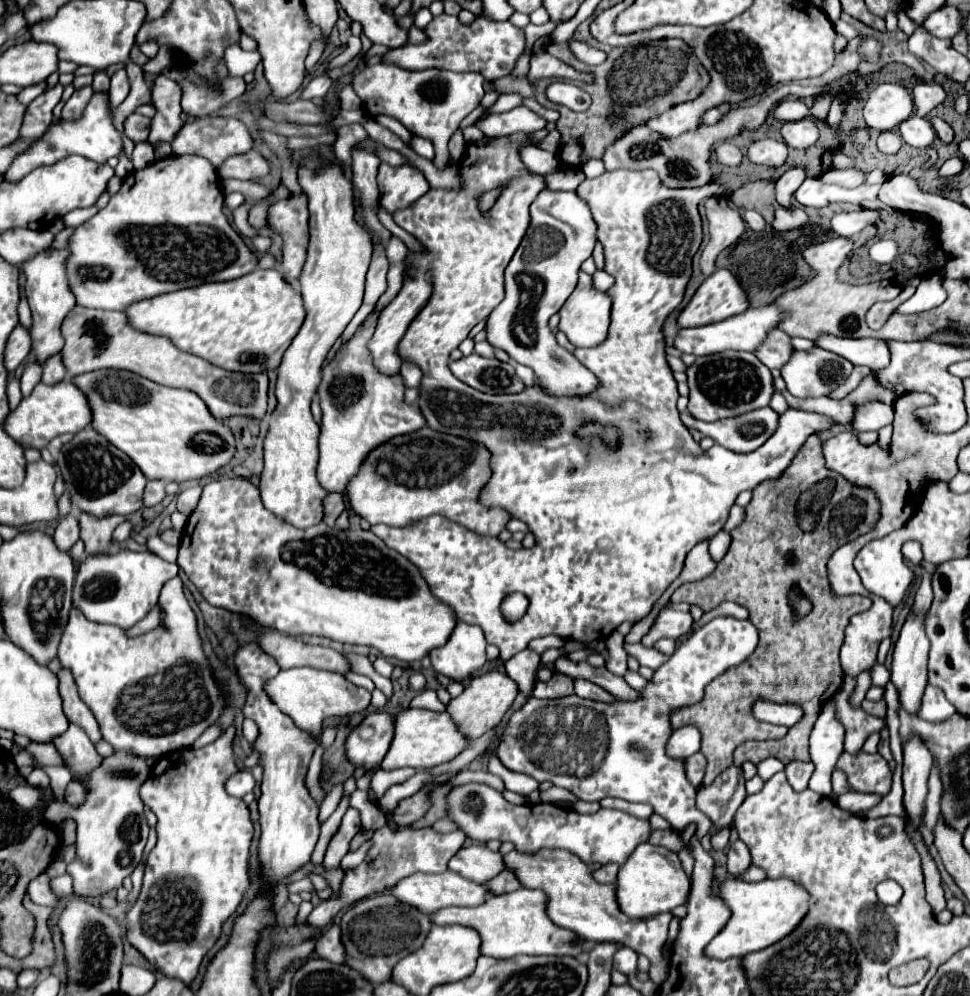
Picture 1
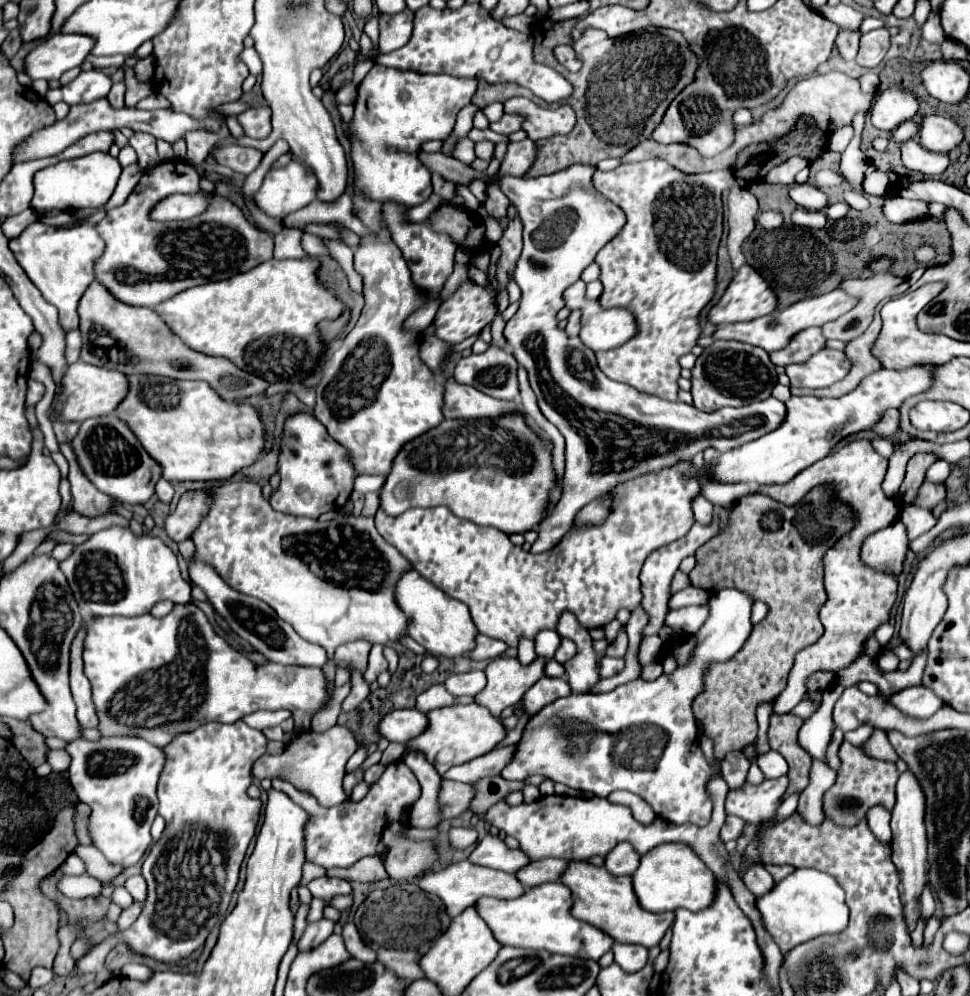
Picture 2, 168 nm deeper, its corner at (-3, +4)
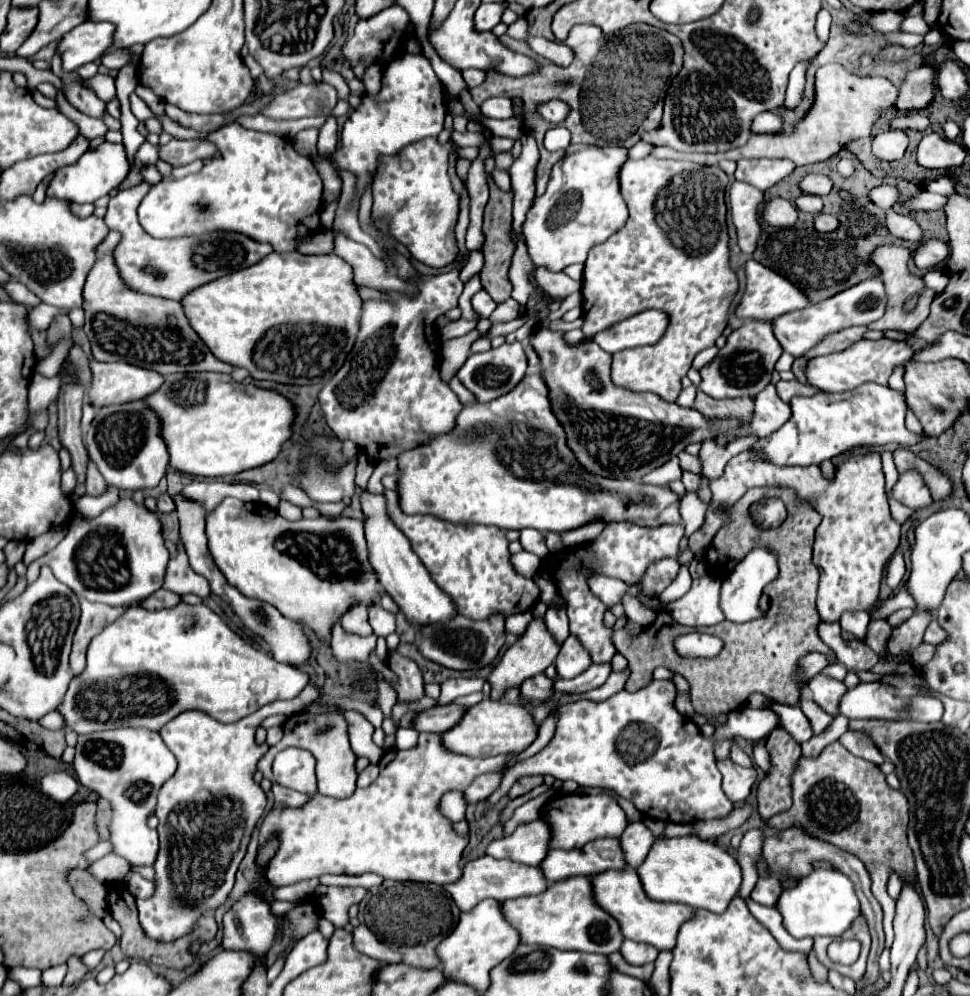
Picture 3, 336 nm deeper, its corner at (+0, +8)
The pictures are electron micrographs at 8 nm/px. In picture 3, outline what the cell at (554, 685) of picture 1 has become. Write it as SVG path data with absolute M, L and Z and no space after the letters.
M535 674L521 684L521 694L525 698L543 700L551 696L551 688L553 688L553 680L549 680L545 674Z

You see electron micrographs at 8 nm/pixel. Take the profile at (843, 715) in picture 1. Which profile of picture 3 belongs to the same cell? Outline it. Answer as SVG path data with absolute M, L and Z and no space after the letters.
M819 672L819 674L815 674L815 678L811 678L811 682L807 686L811 690L813 702L817 702L827 714L835 716L839 700L847 690L845 684L827 676L827 674L823 674L823 672Z

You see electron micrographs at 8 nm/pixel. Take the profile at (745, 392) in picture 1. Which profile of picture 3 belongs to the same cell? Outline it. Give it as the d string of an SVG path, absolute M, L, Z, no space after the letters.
M747 322L737 328L727 344L721 348L717 358L701 370L701 386L711 398L739 398L739 396L757 396L763 386L771 382L771 374L777 358L783 354L779 340L773 334L771 322Z

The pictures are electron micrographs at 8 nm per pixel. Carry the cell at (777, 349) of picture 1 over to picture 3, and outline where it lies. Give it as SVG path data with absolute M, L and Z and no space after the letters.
M853 326L853 328L847 328L847 330L841 330L841 332L835 332L831 334L829 338L825 338L819 346L815 346L813 350L807 352L807 358L815 358L815 356L823 356L823 354L831 354L831 352L841 352L845 350L847 346L863 340L863 334L869 332L867 326Z

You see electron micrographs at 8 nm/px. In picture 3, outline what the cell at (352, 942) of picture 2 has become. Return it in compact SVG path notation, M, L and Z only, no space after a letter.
M361 924L361 926L357 926L353 930L353 942L355 942L355 948L359 952L363 952L363 954L367 954L367 956L371 956L375 960L381 960L383 964L397 964L397 962L401 962L399 952L395 952L389 946L385 946L383 942L379 942L375 938L375 934L365 924Z

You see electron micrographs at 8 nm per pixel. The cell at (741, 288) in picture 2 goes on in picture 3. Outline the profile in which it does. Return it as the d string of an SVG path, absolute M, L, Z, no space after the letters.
M749 260L745 264L745 272L747 272L747 290L745 296L741 300L741 304L737 306L735 314L741 318L753 318L753 320L775 320L781 314L793 312L793 310L801 310L805 306L809 306L809 298L803 294L803 290L795 288L793 282L787 282L787 278L783 278L781 274L777 274L775 270Z

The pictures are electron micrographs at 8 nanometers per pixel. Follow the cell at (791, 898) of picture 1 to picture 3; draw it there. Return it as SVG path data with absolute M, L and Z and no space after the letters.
M813 870L809 876L801 878L795 888L783 890L777 902L777 910L783 914L787 932L795 938L841 936L851 926L851 922L861 916L853 882L845 874L833 870Z

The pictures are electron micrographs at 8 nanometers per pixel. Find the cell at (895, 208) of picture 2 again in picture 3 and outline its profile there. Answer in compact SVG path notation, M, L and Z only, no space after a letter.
M919 192L915 198L905 202L907 210L941 210L947 204L947 196L933 194L933 192Z

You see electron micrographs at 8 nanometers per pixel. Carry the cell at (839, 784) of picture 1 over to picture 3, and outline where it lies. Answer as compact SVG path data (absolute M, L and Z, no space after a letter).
M801 698L801 700L799 700L799 708L801 708L803 714L809 718L811 728L813 728L815 734L821 734L821 730L825 730L827 724L833 722L833 716L829 716L829 714L823 712L823 710L819 710L819 706L815 706L815 702L809 700L809 698Z

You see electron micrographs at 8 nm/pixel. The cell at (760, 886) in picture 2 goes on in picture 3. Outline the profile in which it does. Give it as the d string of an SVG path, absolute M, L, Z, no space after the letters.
M759 878L755 890L751 892L751 898L763 906L775 906L781 894L781 886L775 878Z

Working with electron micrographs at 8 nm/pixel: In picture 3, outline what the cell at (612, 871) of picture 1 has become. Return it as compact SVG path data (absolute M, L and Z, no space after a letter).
M643 822L629 824L625 828L625 832L621 834L621 848L625 852L627 866L637 868L645 860L653 842L655 842L655 836L651 834L651 830Z

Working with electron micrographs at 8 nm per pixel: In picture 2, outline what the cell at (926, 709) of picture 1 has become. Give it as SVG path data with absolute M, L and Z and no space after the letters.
M922 684L914 686L914 688L906 688L906 690L898 692L898 694L894 694L892 698L888 698L888 702L892 702L904 714L916 716L916 718L928 718L938 708L944 706L944 702L934 694L934 690L930 690L930 688L922 686Z

